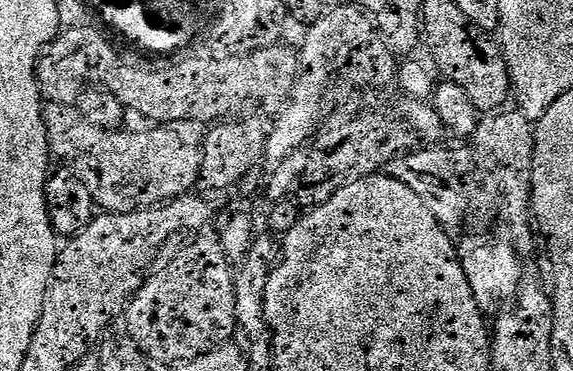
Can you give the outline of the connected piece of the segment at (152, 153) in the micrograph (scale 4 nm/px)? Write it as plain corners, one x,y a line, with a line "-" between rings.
57,105
47,115
50,138
54,144
66,147
91,174
97,178
95,199
106,212
136,211
139,205
156,205
166,199
178,199
180,195
190,194
201,179
201,162
205,156
202,130
193,121
169,121
166,127
153,127
150,131
125,131
100,127
88,120
76,106

